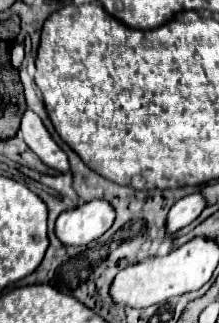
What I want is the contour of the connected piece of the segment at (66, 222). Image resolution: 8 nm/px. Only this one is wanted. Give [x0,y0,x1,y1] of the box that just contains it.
[55,199,115,245]

